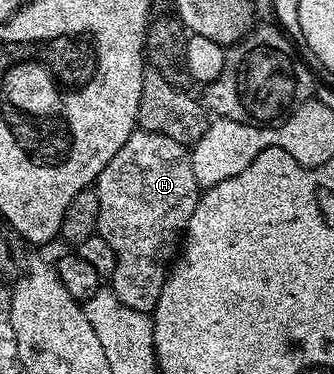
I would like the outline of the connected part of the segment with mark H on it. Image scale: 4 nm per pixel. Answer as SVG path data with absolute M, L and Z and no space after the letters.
M132 132L126 146L98 174L94 191L98 200L96 231L114 250L116 259L110 290L130 310L155 313L182 233L202 191L194 178L189 149L174 138L166 138L166 134Z

